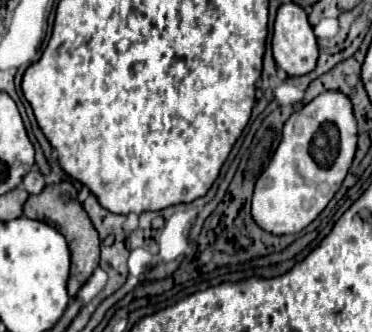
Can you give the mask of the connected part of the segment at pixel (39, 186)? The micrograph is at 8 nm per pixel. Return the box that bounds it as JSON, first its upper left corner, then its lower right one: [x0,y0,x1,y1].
[23,168,45,194]

